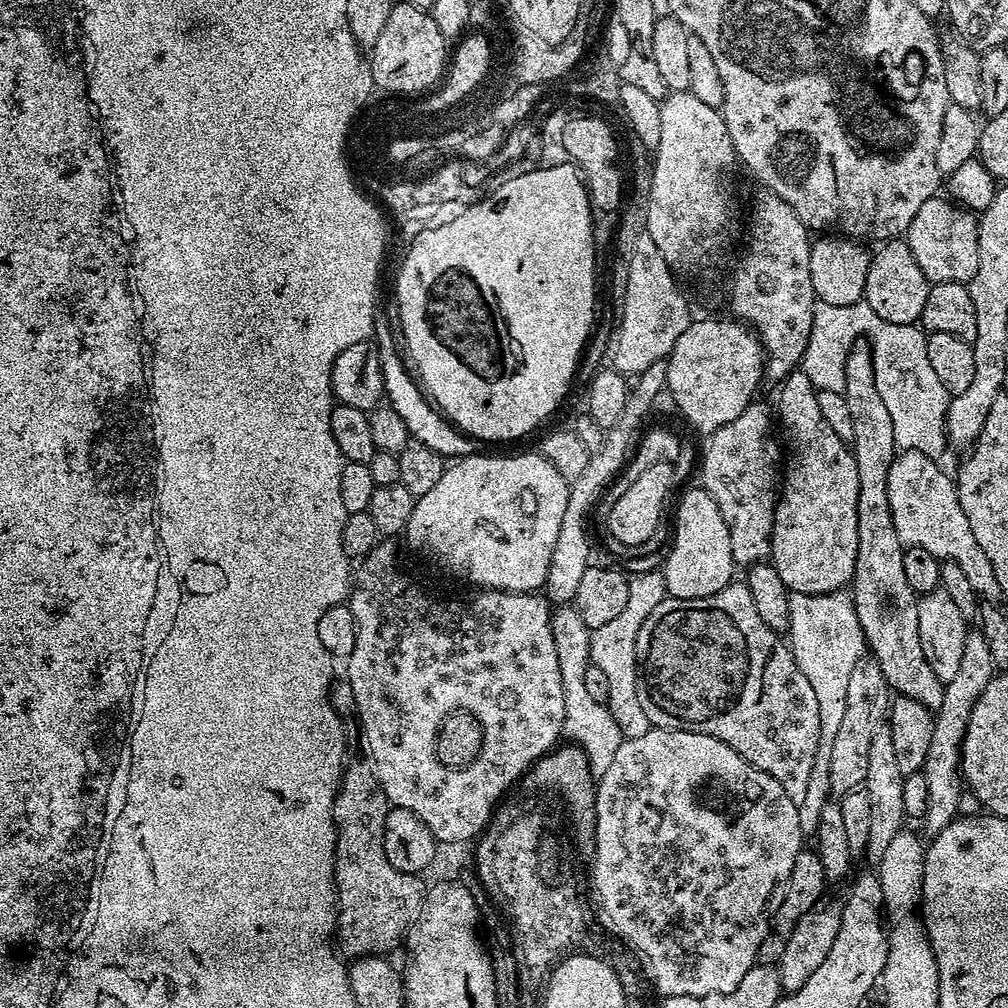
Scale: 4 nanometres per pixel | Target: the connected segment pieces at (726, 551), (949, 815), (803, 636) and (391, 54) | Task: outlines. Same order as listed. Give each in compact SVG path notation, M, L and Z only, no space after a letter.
M702 486L686 489L676 504L676 533L672 536L672 549L668 552L668 561L662 565L662 571L671 598L706 598L733 583L730 530L726 522L722 522L718 502L714 502Z
M979 630L969 631L966 644L962 646L962 662L958 665L958 674L950 678L944 685L942 706L934 710L934 734L930 734L930 750L926 754L923 766L926 787L930 790L930 802L926 814L922 817L924 828L929 837L936 836L948 823L956 819L958 798L962 791L960 775L960 751L966 734L966 726L970 722L970 714L988 683L997 671L994 658L990 658L990 646L986 646L986 638Z
M844 590L827 592L821 596L794 592L789 595L788 605L790 614L786 636L790 641L796 670L806 678L806 682L810 682L814 698L818 698L820 737L816 763L827 766L830 762L830 746L834 746L842 714L846 711L846 686L850 686L850 674L857 662L866 656L862 626L858 622L851 595Z
M410 2L393 3L390 18L386 18L386 26L382 26L382 34L378 34L378 42L374 42L370 50L373 85L379 91L381 88L384 92L397 92L400 98L427 93L431 84L439 85L445 75L450 60L448 44L431 12L418 10L418 6Z

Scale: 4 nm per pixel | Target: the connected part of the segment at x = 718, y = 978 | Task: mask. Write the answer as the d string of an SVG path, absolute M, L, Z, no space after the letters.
M649 727L648 732L638 738L624 738L621 745L618 746L618 750L615 751L615 757L611 760L611 765L607 767L606 774L598 777L598 783L596 784L596 810L596 852L590 859L590 867L592 866L592 892L596 895L596 900L600 903L600 908L604 911L604 916L608 919L609 926L636 951L636 954L634 954L635 959L638 961L647 983L649 980L660 991L659 995L661 997L677 996L678 994L698 997L709 996L710 994L730 994L730 990L734 990L734 986L738 986L738 982L742 982L742 978L746 978L746 974L750 969L756 967L758 963L756 958L758 946L762 946L762 942L770 935L772 916L778 910L778 902L782 902L782 894L786 894L786 882L790 882L790 874L794 870L794 858L798 858L798 854L802 850L802 844L800 844L801 809L794 802L790 802L790 798L786 798L786 790L782 790L782 786L778 781L770 778L770 774L758 770L750 762L746 762L746 758L742 758L734 750L730 750L730 746L726 746L726 742L718 742L718 738L710 738L710 734L676 732L672 728Z

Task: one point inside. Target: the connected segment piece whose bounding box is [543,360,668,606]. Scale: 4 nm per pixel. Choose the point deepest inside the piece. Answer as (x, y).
(570, 560)

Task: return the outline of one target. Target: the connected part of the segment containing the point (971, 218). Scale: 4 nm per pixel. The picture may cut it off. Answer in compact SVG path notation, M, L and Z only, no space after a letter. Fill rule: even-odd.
M933 198L922 202L918 214L910 222L906 239L918 270L926 274L929 285L942 282L967 284L978 274L979 219L965 207L957 206L951 199Z

